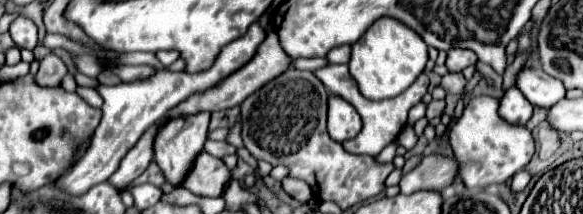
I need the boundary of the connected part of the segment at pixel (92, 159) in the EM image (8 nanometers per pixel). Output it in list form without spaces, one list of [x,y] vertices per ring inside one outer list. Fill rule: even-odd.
[[[253,22],[249,26],[247,34],[243,34],[235,42],[229,42],[227,46],[223,46],[223,50],[217,54],[215,62],[207,70],[191,74],[185,70],[171,72],[167,68],[159,68],[149,78],[137,78],[133,82],[119,82],[115,86],[99,86],[97,92],[105,100],[103,108],[101,108],[103,110],[101,124],[97,126],[83,158],[75,164],[73,170],[69,170],[63,178],[59,178],[57,188],[61,188],[63,194],[83,196],[83,194],[87,194],[87,190],[91,186],[105,182],[117,170],[121,158],[135,146],[135,142],[141,138],[141,134],[149,126],[159,122],[159,118],[163,118],[177,104],[185,102],[193,94],[201,94],[201,92],[213,88],[221,80],[225,80],[229,74],[239,70],[243,64],[247,64],[253,58],[257,46],[263,42],[263,38],[265,38],[265,30],[259,26],[259,22]]]

